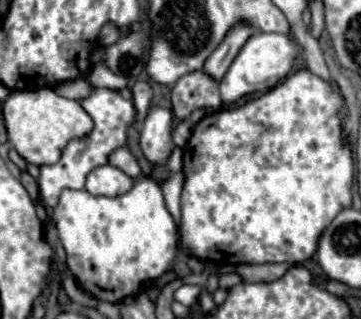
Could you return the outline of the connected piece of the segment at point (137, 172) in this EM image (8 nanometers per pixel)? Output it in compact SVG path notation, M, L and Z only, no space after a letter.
M119 148L119 150L115 150L115 152L111 154L111 158L109 158L109 164L117 166L119 170L123 170L123 172L125 172L127 176L131 176L131 178L139 178L139 176L141 176L141 168L139 168L135 156L129 152L129 148Z

